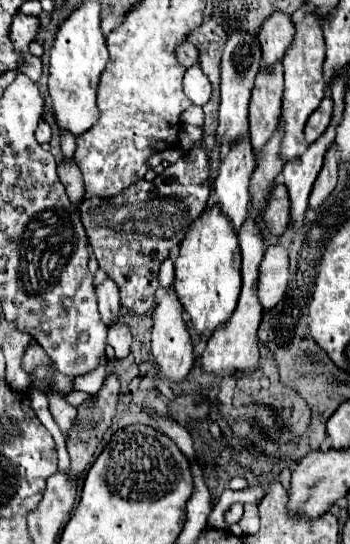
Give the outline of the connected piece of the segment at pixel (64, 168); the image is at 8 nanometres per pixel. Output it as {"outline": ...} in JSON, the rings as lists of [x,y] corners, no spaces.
{"outline":[[[63,160],[59,166],[57,166],[57,174],[59,174],[59,180],[63,182],[65,190],[67,190],[67,196],[71,198],[71,202],[79,202],[83,200],[83,194],[85,194],[85,188],[83,188],[83,180],[81,180],[81,172],[79,172],[79,166],[75,166],[73,160]]]}

